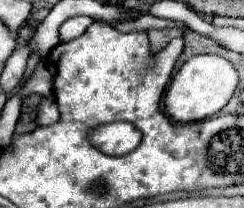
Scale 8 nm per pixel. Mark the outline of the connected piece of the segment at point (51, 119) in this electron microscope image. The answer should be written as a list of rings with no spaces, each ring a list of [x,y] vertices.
[[[52,97],[42,99],[40,113],[38,113],[38,123],[40,125],[54,125],[54,123],[58,123],[58,119],[60,119],[60,113],[58,113],[56,101]]]

